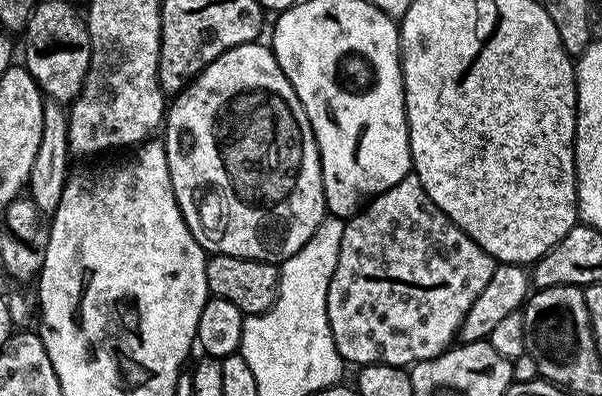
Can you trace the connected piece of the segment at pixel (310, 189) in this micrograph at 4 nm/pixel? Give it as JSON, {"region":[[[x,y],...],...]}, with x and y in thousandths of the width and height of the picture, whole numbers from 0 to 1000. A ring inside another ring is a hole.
{"region":[[[420,106],[389,116],[375,126],[342,177],[284,255],[276,283],[276,311],[269,323],[269,361],[279,391],[279,437],[286,452],[286,477],[299,535],[306,543],[316,591],[337,621],[341,639],[360,646],[394,646],[417,657],[444,657],[470,662],[480,657],[528,581],[538,556],[538,462],[532,427],[532,371],[518,336],[515,308],[508,298],[508,278],[475,187],[462,167],[458,139],[439,106]],[[405,222],[449,222],[465,237],[482,237],[482,263],[492,278],[495,308],[475,313],[465,328],[463,354],[442,354],[442,374],[422,374],[422,343],[432,343],[435,313],[415,313],[415,323],[402,323],[402,343],[415,354],[402,354],[402,374],[415,374],[419,404],[462,404],[455,376],[465,374],[463,407],[475,424],[472,434],[485,434],[485,470],[465,500],[449,500],[449,515],[435,520],[435,535],[425,540],[409,530],[392,510],[392,460],[379,424],[375,399],[362,404],[352,354],[352,303],[362,273],[390,232]]]}

